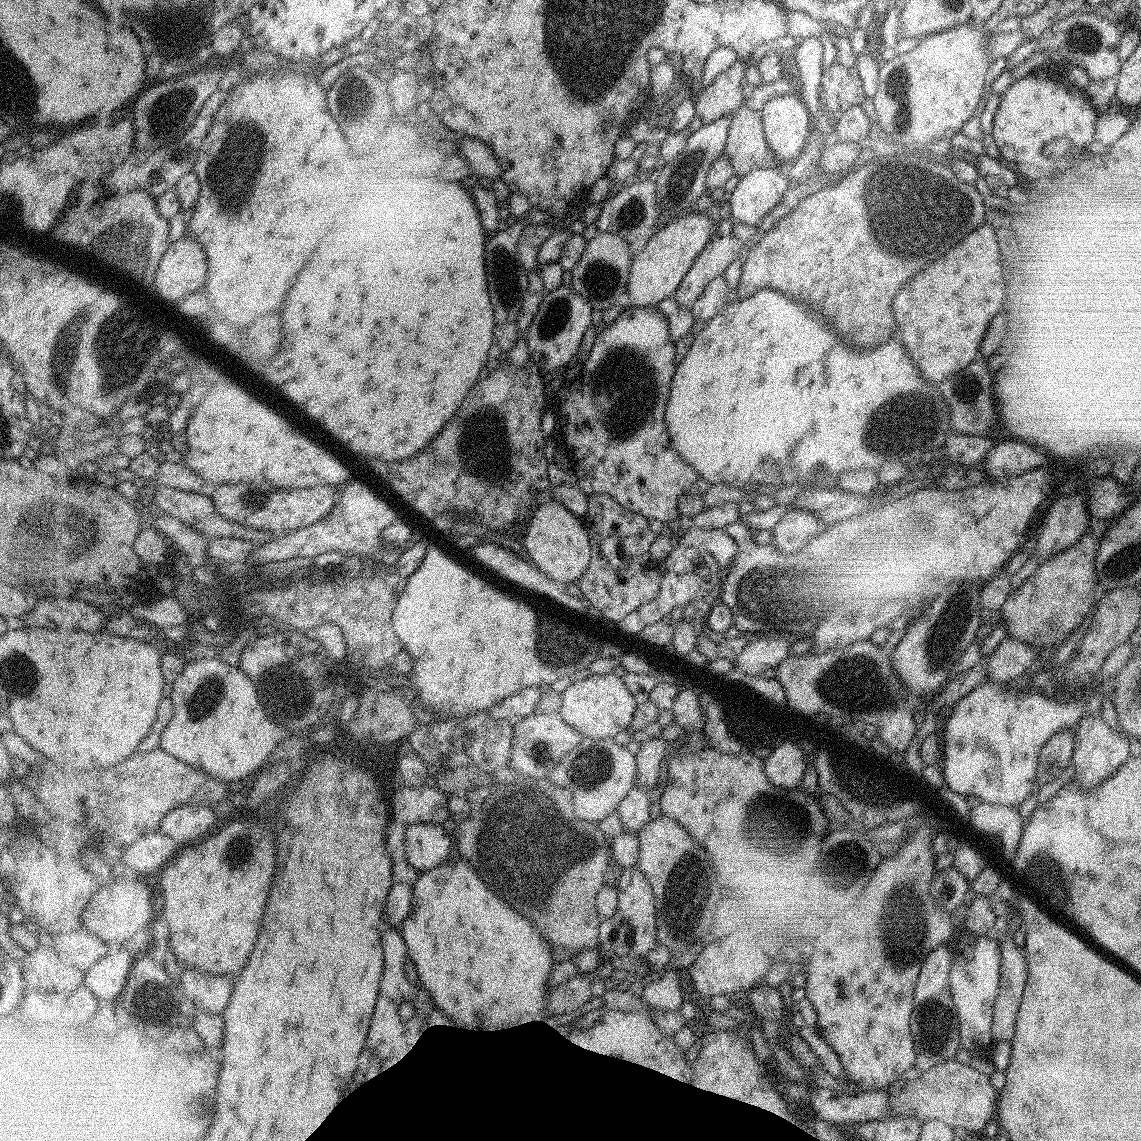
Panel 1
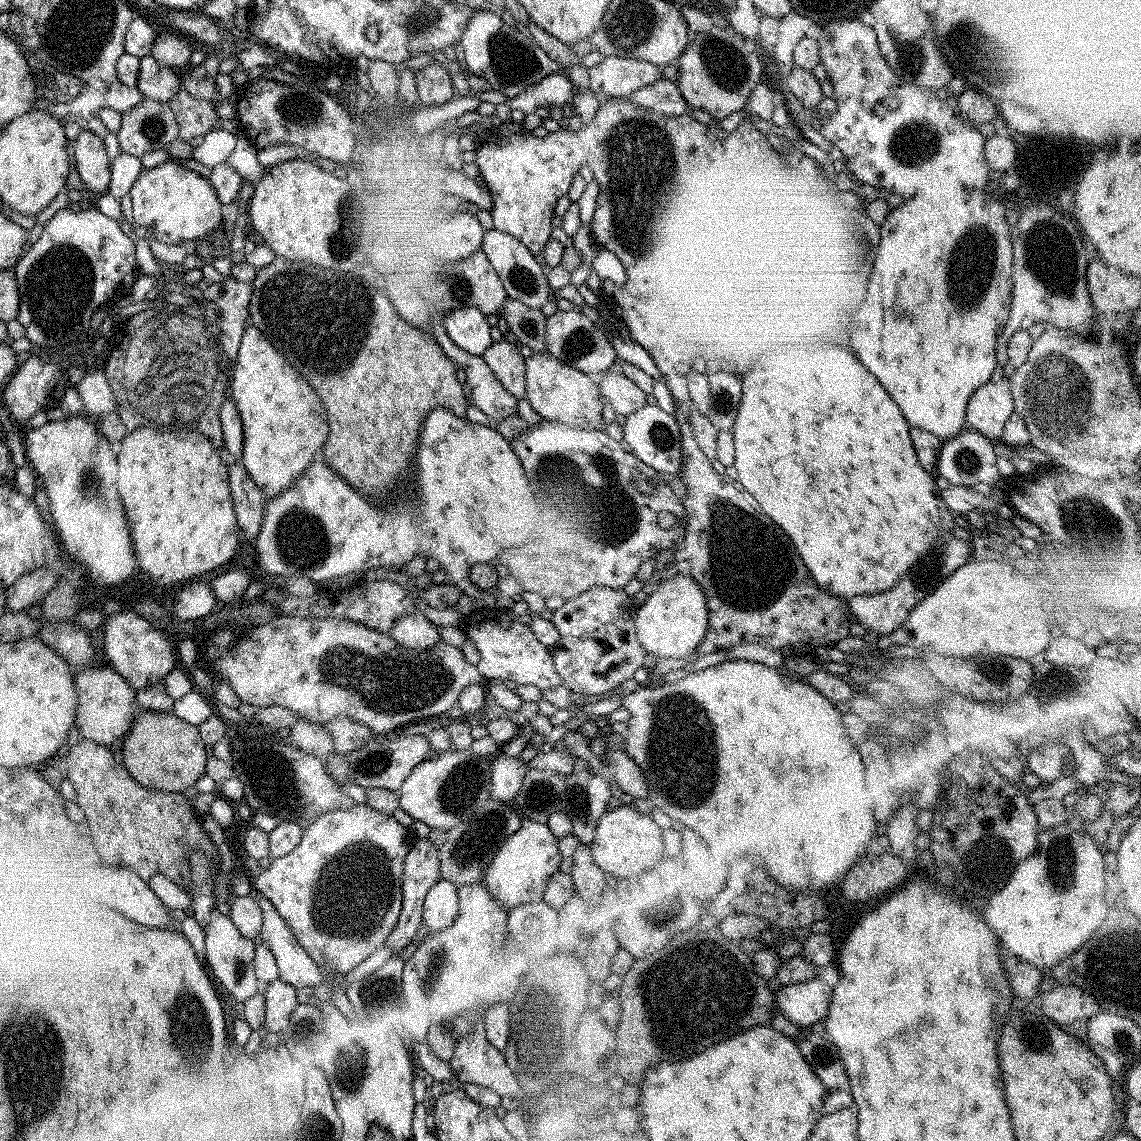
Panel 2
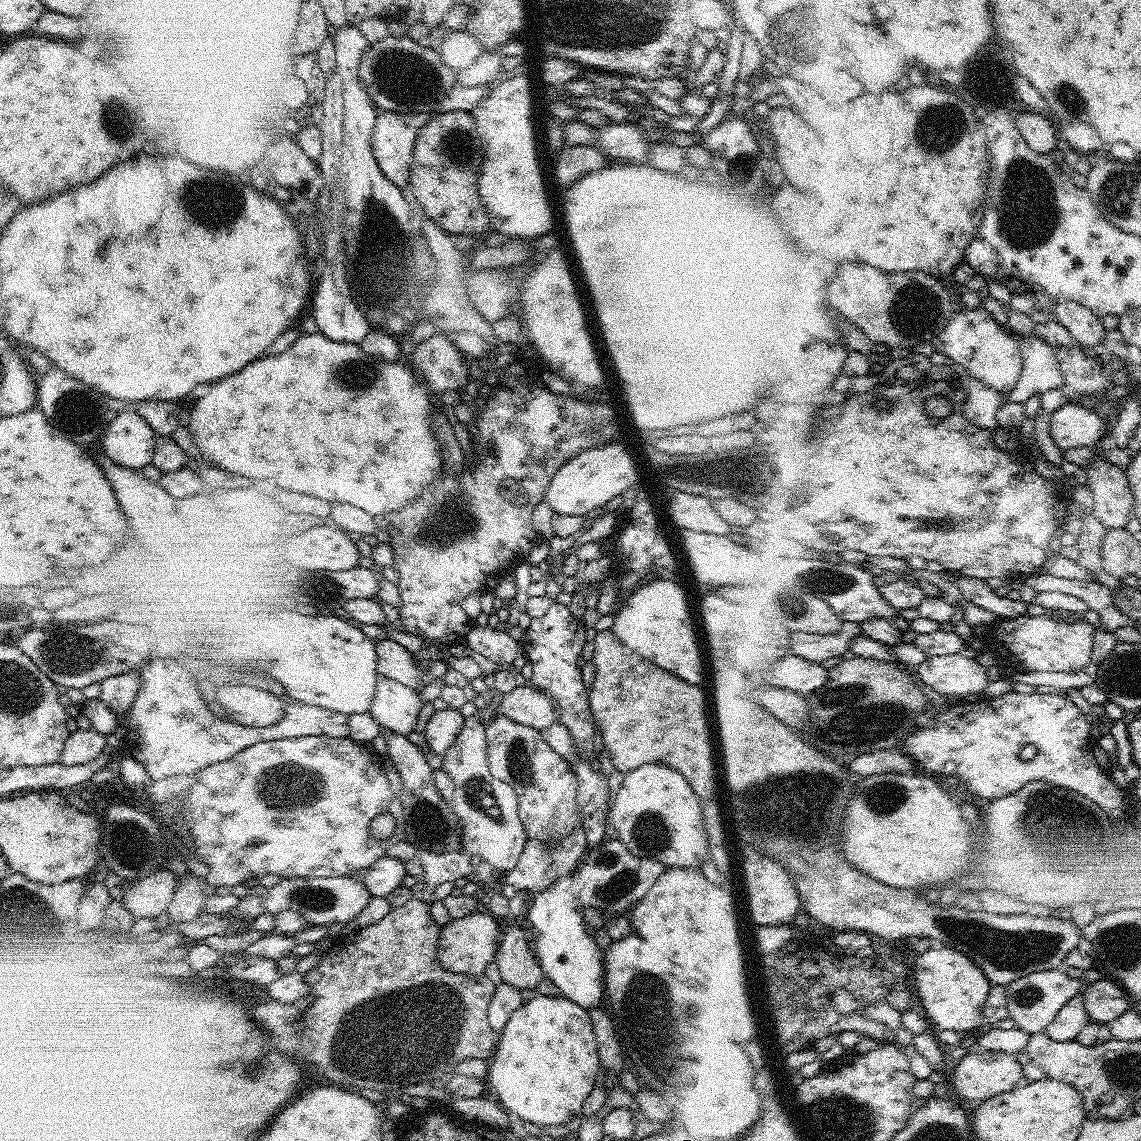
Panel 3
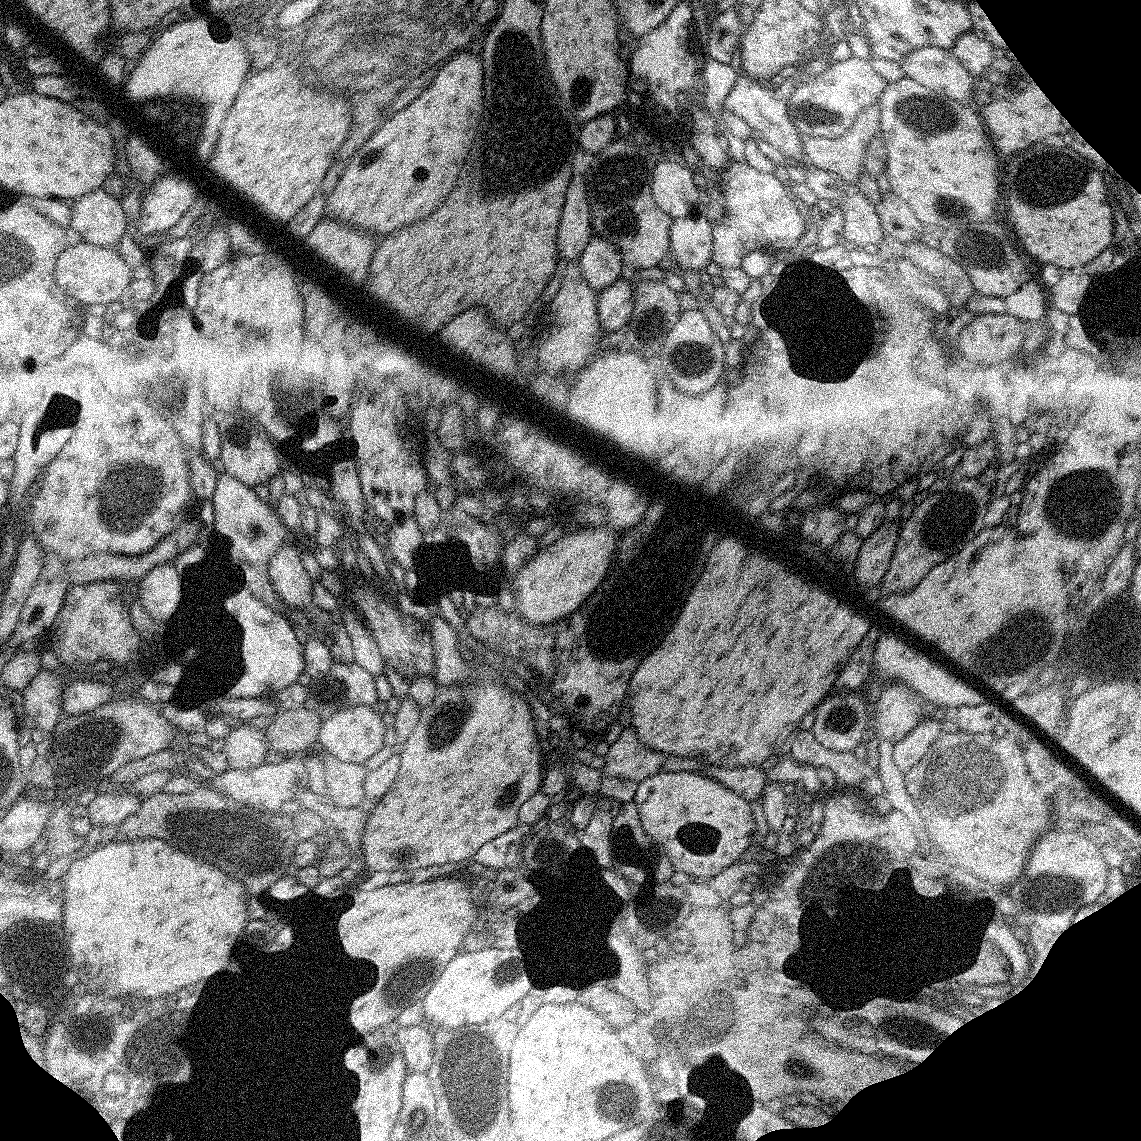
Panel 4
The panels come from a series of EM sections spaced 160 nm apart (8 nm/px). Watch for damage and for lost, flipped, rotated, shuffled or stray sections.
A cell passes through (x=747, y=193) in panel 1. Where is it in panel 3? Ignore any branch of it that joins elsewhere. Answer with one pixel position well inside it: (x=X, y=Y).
(x=798, y=675)

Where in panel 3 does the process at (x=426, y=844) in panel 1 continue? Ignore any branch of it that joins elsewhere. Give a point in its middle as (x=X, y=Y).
(x=129, y=442)

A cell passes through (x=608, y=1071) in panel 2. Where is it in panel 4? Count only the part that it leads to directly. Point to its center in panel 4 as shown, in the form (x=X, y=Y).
(x=106, y=810)

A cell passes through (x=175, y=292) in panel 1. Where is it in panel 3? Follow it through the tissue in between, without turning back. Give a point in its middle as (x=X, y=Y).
(x=799, y=149)

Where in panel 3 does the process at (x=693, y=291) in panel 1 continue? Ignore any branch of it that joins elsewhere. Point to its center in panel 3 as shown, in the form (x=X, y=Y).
(x=816, y=647)

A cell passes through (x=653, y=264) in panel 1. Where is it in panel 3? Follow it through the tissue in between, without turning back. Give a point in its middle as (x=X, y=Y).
(x=714, y=560)

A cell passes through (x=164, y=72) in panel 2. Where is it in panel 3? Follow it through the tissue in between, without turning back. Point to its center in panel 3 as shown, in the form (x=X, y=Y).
(x=1069, y=1019)

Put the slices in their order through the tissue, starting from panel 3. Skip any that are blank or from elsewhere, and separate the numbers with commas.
3, 4, 2, 1

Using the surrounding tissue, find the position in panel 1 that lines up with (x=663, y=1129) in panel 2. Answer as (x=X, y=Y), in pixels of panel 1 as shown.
(x=552, y=1002)

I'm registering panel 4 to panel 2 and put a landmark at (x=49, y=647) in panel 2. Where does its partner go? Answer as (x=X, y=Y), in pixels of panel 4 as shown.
(x=90, y=133)

